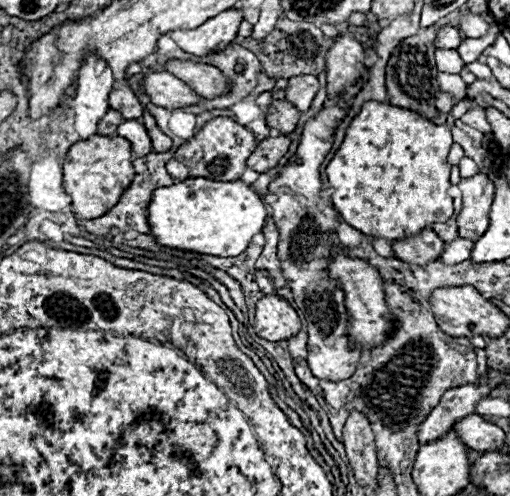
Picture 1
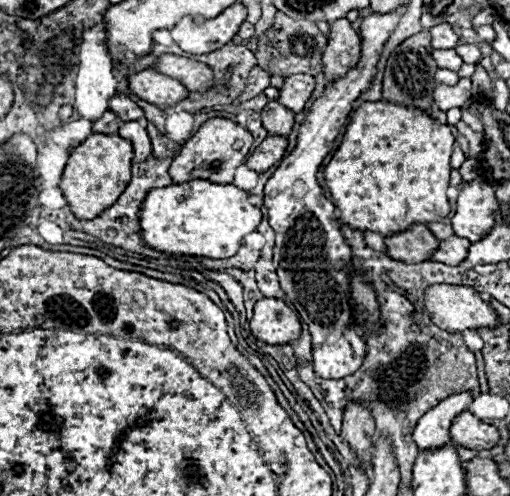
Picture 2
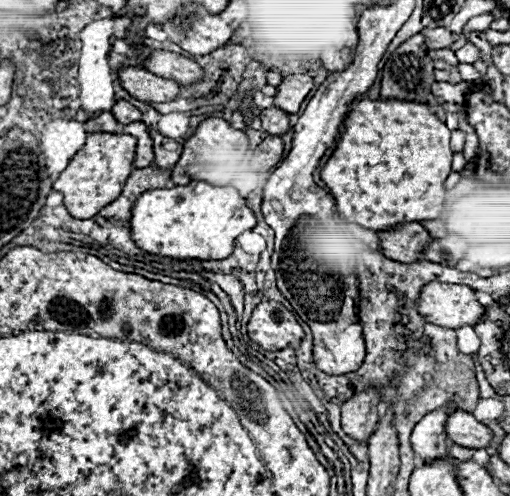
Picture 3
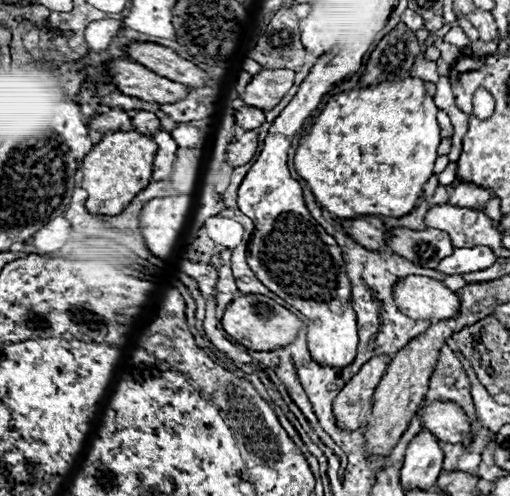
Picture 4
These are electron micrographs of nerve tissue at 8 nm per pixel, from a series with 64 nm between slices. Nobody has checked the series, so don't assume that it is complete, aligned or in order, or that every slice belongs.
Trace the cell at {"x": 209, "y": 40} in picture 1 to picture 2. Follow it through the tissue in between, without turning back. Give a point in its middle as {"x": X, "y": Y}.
{"x": 202, "y": 38}

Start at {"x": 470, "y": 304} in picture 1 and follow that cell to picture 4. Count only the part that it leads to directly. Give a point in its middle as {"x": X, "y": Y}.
{"x": 423, "y": 298}

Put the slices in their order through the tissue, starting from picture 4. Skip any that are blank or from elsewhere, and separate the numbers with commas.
4, 3, 2, 1

